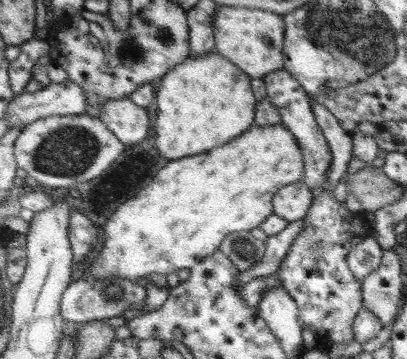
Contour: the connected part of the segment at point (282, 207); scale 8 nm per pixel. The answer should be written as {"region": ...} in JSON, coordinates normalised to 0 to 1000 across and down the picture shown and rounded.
{"region":[[[744,487],[727,507],[686,524],[666,552],[668,593],[703,621],[737,616],[762,574],[767,543],[744,510]]]}

